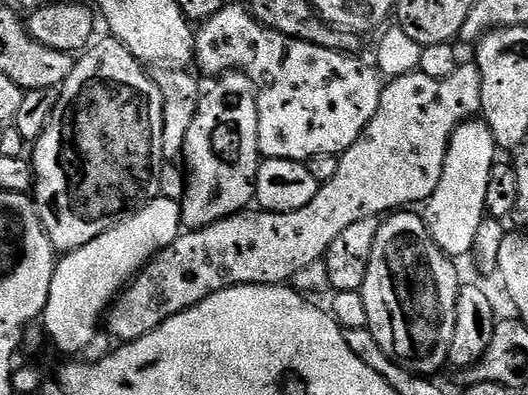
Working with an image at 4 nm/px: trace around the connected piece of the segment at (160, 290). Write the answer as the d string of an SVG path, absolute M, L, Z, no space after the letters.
M474 62L459 63L456 74L448 78L428 78L428 74L419 71L393 77L382 89L380 106L376 106L372 122L368 122L360 138L356 138L356 142L352 142L352 146L338 156L340 167L336 175L319 187L316 198L312 198L308 206L292 210L292 214L243 210L207 228L183 231L176 242L172 242L172 246L155 254L114 297L114 303L110 305L104 320L110 335L118 342L144 338L144 334L168 322L168 318L204 302L204 298L212 294L220 294L220 290L236 286L285 285L293 281L300 270L319 263L332 242L336 242L336 238L340 238L348 226L364 222L364 218L382 218L429 200L436 186L440 186L452 134L465 120L475 119L481 113L481 85L482 75Z

